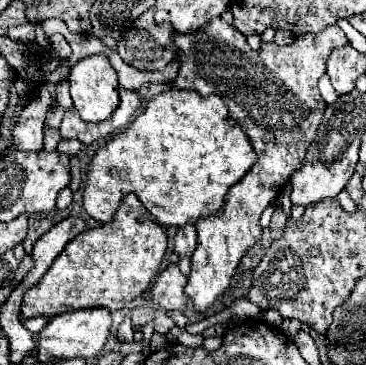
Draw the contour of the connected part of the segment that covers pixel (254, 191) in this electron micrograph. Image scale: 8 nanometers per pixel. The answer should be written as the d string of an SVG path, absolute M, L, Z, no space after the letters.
M218 18L218 20L210 20L210 24L206 24L206 28L198 28L198 32L174 34L172 42L176 46L176 52L180 54L180 68L178 68L176 78L170 80L170 86L180 90L180 76L186 76L186 86L184 86L186 90L188 88L198 90L204 96L218 94L228 106L228 118L234 120L236 124L240 124L240 128L250 138L252 148L258 156L258 160L250 168L250 172L228 190L222 208L214 216L202 218L196 224L198 244L192 254L192 270L188 274L186 294L194 302L196 312L206 312L218 300L218 296L224 294L224 290L230 286L230 280L232 280L240 260L244 258L244 254L260 240L262 228L258 222L260 222L264 208L276 200L276 196L280 194L284 184L290 180L290 176L298 168L302 168L306 150L314 140L316 130L318 130L320 120L326 110L326 102L318 94L318 80L326 72L326 60L328 60L330 52L334 48L346 46L348 38L334 24L330 28L324 28L318 34L300 36L290 46L276 46L274 42L270 42L270 44L262 44L260 50L252 50L248 46L246 38L232 24L226 24L222 18Z

